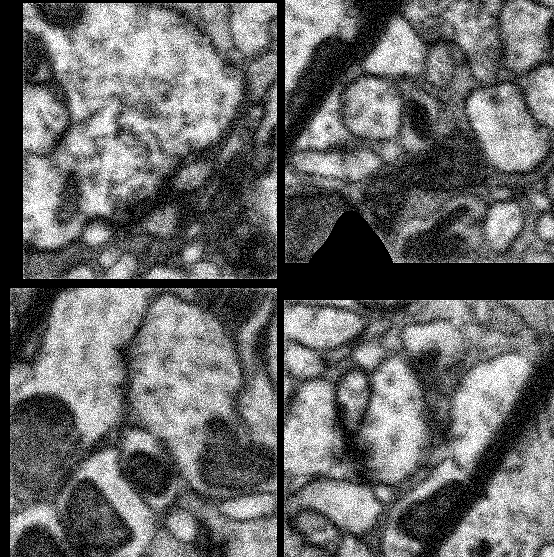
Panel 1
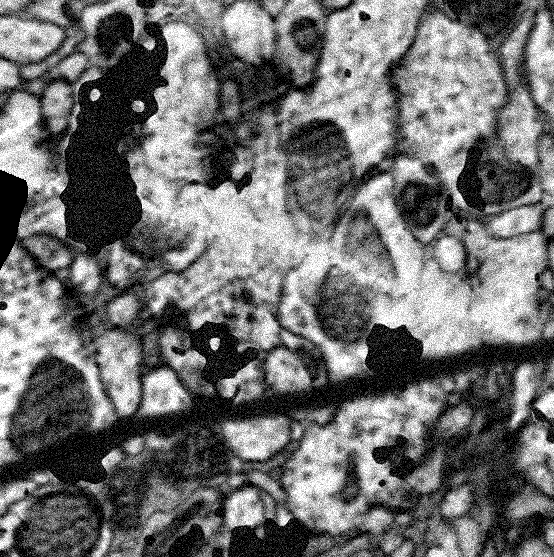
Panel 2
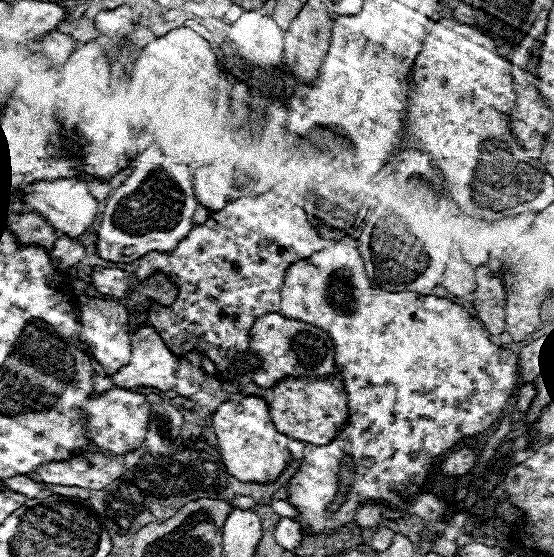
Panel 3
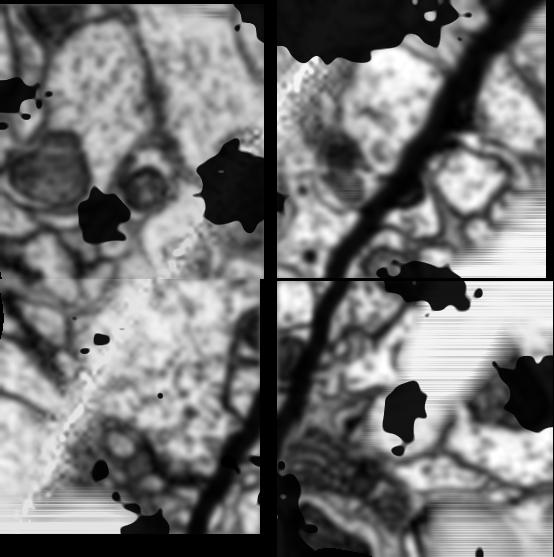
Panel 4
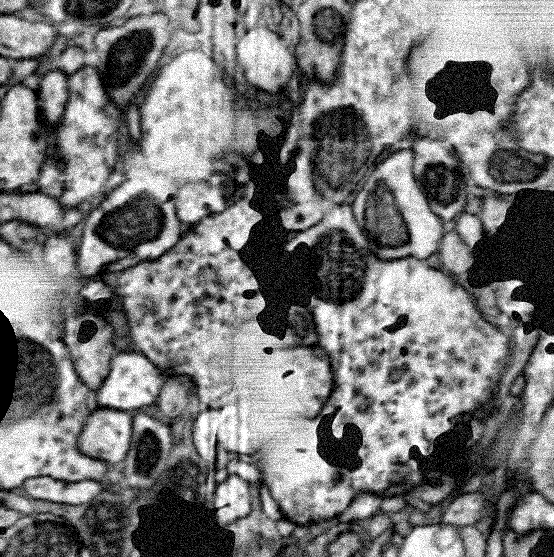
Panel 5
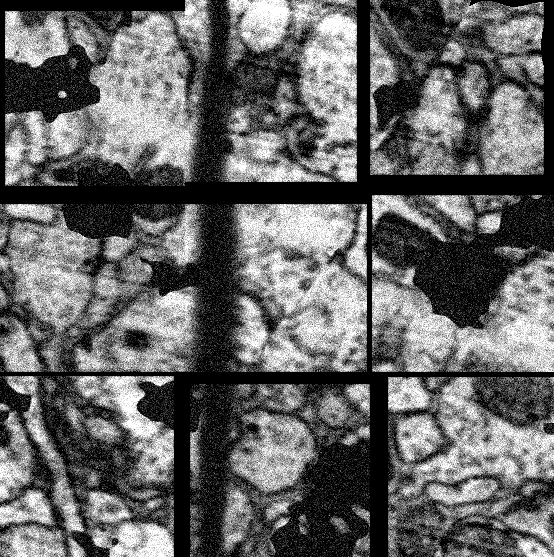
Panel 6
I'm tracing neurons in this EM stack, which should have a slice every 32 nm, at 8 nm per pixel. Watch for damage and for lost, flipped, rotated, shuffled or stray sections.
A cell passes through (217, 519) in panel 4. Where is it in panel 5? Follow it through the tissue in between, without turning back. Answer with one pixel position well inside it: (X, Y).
(272, 509)

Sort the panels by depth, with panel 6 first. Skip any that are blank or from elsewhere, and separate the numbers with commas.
6, 5, 2, 1, 3, 4

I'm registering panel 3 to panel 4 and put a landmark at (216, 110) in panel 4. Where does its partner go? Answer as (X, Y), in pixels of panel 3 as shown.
(353, 111)

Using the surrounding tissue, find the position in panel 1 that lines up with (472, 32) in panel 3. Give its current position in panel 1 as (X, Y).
(195, 311)

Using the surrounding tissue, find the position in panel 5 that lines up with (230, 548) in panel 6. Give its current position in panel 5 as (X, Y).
(282, 507)

